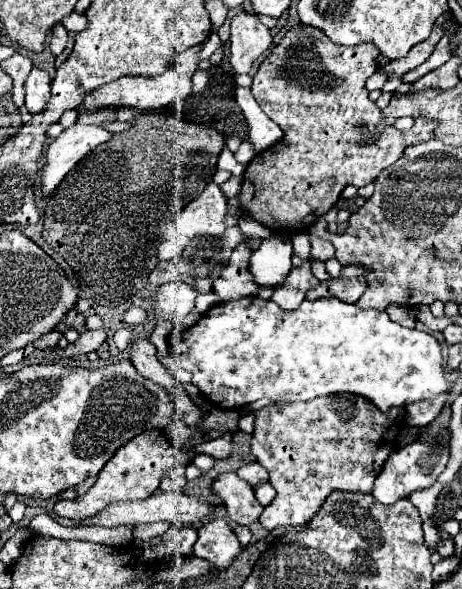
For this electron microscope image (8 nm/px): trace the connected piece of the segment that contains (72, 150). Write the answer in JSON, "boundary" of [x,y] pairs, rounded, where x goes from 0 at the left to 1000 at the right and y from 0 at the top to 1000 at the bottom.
{"boundary":[[[156,212],[139,219],[130,233],[121,233],[100,256],[100,280],[91,294],[91,321],[95,331],[121,321],[121,314],[143,301],[143,294],[182,270],[195,256],[203,256],[216,243],[229,243],[247,233],[247,226],[229,222],[221,212]]]}

